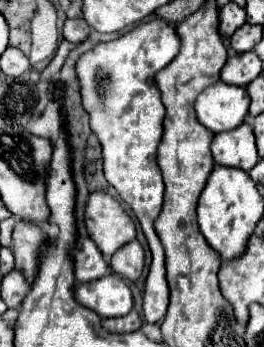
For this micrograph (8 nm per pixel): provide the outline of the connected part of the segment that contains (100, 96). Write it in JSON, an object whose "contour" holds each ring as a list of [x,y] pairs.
{"contour":[[[160,18],[142,22],[134,30],[130,30],[128,34],[122,34],[116,40],[96,44],[92,50],[82,54],[76,62],[76,76],[78,76],[78,84],[80,84],[82,104],[84,104],[84,110],[90,114],[90,128],[102,144],[104,176],[116,188],[120,198],[132,208],[132,212],[138,218],[142,232],[148,240],[150,252],[152,252],[152,264],[150,264],[150,272],[146,276],[146,282],[144,282],[144,304],[142,304],[144,318],[150,324],[162,320],[166,314],[166,308],[168,308],[168,284],[166,284],[166,276],[164,276],[164,250],[162,250],[162,244],[152,226],[156,216],[160,214],[162,194],[164,194],[164,182],[162,182],[162,174],[160,174],[160,168],[156,162],[156,150],[162,140],[162,130],[164,130],[162,120],[166,114],[166,108],[160,100],[160,92],[154,84],[154,74],[158,70],[162,70],[166,64],[170,64],[180,50],[180,38],[176,36],[174,28],[176,28],[174,24],[168,24],[166,20],[160,20]]]}

